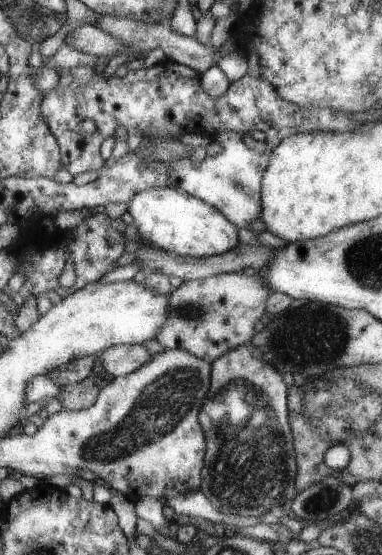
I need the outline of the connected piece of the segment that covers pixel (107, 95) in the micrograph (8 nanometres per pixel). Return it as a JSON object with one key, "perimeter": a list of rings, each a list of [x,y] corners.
{"perimeter":[[[162,61],[159,64],[156,64],[155,66],[148,67],[146,69],[138,69],[138,70],[129,70],[124,78],[116,76],[116,74],[106,77],[104,72],[102,73],[96,73],[96,68],[80,64],[72,69],[57,69],[56,72],[58,72],[59,75],[59,82],[56,85],[55,88],[52,90],[45,92],[44,91],[44,98],[42,98],[42,104],[40,104],[40,110],[42,111],[42,118],[46,120],[46,124],[50,127],[50,132],[54,135],[54,138],[56,138],[57,143],[59,144],[59,155],[61,156],[60,160],[63,166],[72,174],[73,177],[75,177],[77,174],[82,174],[83,172],[90,172],[90,170],[96,170],[99,171],[104,166],[104,161],[102,160],[100,156],[100,146],[102,145],[102,142],[106,140],[106,138],[110,136],[114,136],[116,133],[116,130],[123,126],[126,128],[126,130],[130,130],[132,128],[139,128],[140,132],[142,132],[142,136],[144,136],[146,139],[150,139],[151,135],[155,135],[157,132],[163,132],[165,134],[174,134],[174,135],[187,135],[187,134],[201,134],[203,136],[210,137],[212,139],[217,138],[218,134],[221,132],[226,131],[234,131],[237,133],[240,133],[243,136],[250,136],[250,134],[253,132],[253,130],[258,130],[260,132],[264,132],[266,134],[266,142],[269,149],[269,153],[274,150],[275,146],[278,146],[279,142],[282,142],[283,138],[300,134],[300,133],[310,133],[310,132],[346,132],[346,130],[352,130],[354,126],[358,126],[359,122],[348,119],[348,116],[346,116],[346,113],[343,113],[341,111],[335,111],[332,109],[323,109],[323,108],[314,108],[314,107],[301,107],[296,106],[295,104],[290,104],[290,102],[286,102],[285,100],[282,100],[276,94],[276,90],[270,86],[270,82],[267,80],[264,80],[264,78],[244,75],[242,78],[238,79],[237,81],[231,82],[230,86],[228,87],[228,90],[220,96],[220,98],[214,98],[213,96],[210,96],[209,94],[206,94],[206,91],[204,88],[202,88],[201,85],[201,75],[197,73],[196,71],[193,71],[191,68],[188,68],[187,66],[178,64],[174,61]]]}

